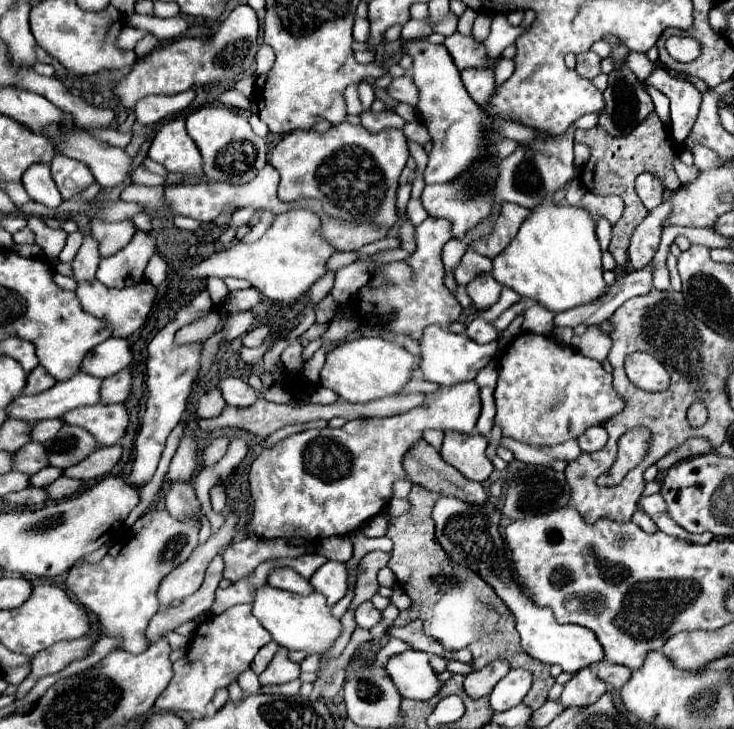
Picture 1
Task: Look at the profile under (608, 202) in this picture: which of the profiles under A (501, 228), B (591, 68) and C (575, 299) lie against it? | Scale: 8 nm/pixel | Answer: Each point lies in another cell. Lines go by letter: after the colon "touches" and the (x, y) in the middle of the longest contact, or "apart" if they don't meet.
A: apart
B: apart
C: touches (588, 211)

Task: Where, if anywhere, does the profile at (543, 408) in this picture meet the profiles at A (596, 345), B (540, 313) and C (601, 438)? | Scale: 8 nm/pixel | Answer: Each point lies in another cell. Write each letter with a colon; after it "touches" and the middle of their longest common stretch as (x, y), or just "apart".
A: touches (585, 355)
B: touches (536, 333)
C: touches (590, 427)

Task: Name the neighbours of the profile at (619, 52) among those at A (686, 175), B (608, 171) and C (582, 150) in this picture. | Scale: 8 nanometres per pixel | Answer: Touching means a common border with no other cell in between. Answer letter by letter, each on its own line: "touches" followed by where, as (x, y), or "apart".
A: apart
B: touches (626, 133)
C: apart

